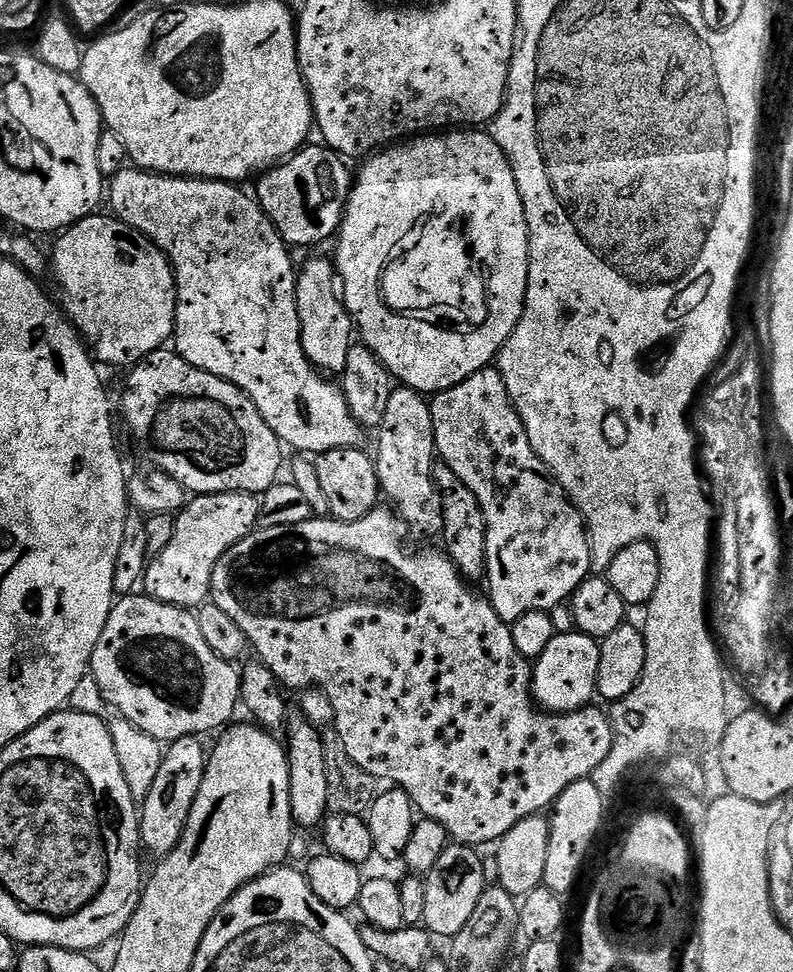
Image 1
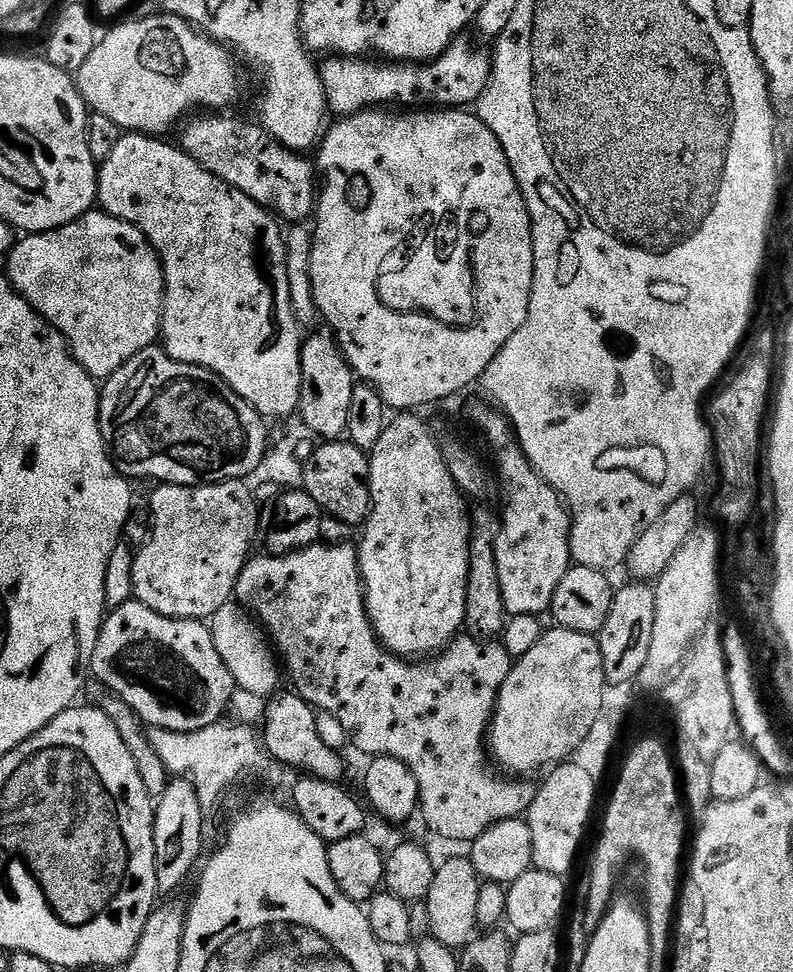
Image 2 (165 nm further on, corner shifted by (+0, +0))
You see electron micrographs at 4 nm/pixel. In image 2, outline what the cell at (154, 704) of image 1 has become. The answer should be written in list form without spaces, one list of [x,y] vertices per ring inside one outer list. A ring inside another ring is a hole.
[[[135,598],[105,615],[100,637],[94,646],[90,672],[105,684],[102,685],[109,693],[120,697],[127,706],[132,707],[137,719],[148,728],[175,732],[202,730],[219,721],[232,700],[232,692],[237,691],[236,680],[215,649],[211,630],[205,621],[175,620],[150,610]]]

